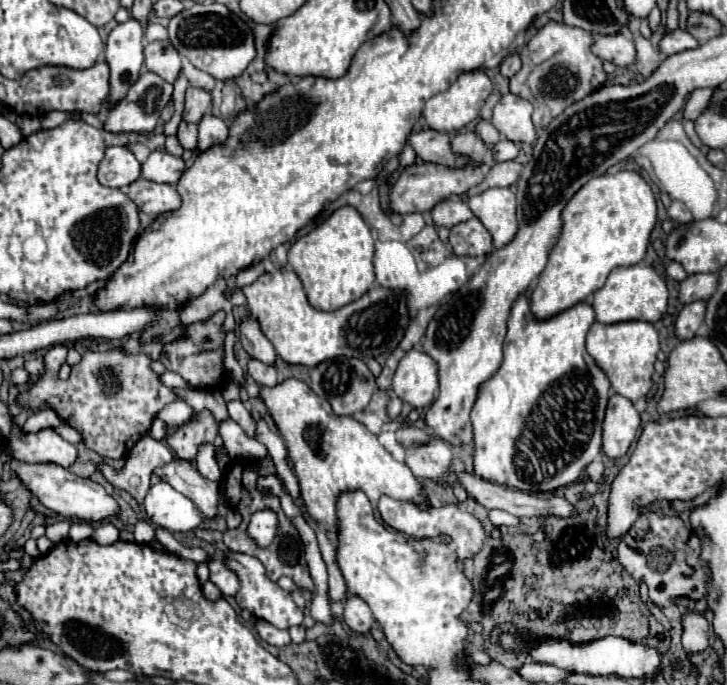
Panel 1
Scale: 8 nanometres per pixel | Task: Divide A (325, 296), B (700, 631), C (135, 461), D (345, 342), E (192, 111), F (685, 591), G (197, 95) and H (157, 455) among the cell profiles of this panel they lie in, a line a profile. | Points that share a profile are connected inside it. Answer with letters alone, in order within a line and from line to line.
A
B
C H
D
E G
F

